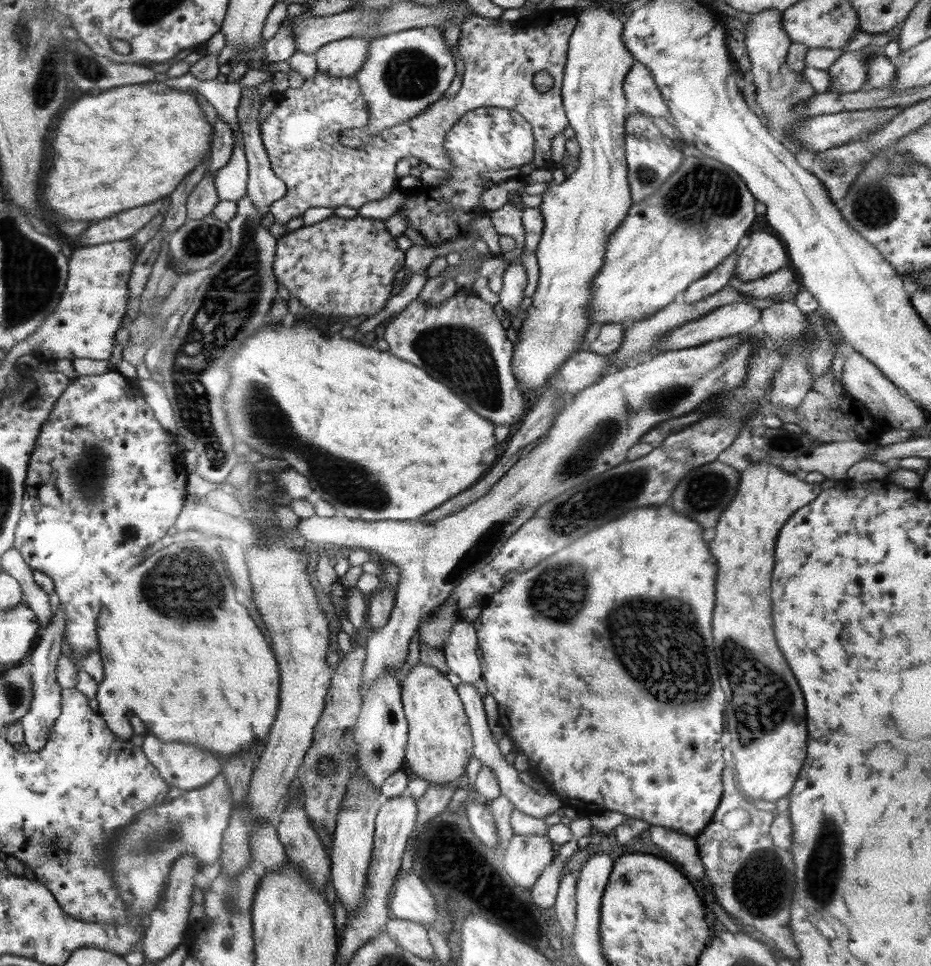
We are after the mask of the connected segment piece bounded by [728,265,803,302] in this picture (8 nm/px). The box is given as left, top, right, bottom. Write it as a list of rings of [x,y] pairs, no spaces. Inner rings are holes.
[[[790,265],[750,282],[742,282],[733,274],[728,285],[733,286],[738,292],[754,298],[773,298],[784,302],[794,302],[796,295],[803,290],[800,276]]]

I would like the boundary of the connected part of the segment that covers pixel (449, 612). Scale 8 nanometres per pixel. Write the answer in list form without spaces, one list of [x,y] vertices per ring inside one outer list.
[[[453,602],[443,603],[443,606],[444,608],[440,608],[434,616],[430,617],[428,624],[420,626],[418,630],[419,642],[436,650],[443,650],[452,627],[461,620],[460,613]]]

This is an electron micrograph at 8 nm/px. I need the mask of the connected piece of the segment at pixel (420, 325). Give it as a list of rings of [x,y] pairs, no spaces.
[[[459,288],[455,295],[441,304],[431,306],[423,300],[413,300],[385,328],[382,338],[388,342],[390,354],[425,370],[438,382],[454,390],[474,412],[482,414],[492,424],[510,427],[520,422],[527,411],[523,391],[512,372],[514,339],[512,327],[494,314],[493,306],[480,299],[472,289]]]

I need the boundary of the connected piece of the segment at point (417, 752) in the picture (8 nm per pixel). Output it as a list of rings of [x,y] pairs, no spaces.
[[[419,662],[400,685],[403,711],[409,726],[405,746],[405,767],[432,784],[465,780],[468,761],[473,756],[472,733],[463,702],[456,688],[437,668]]]

